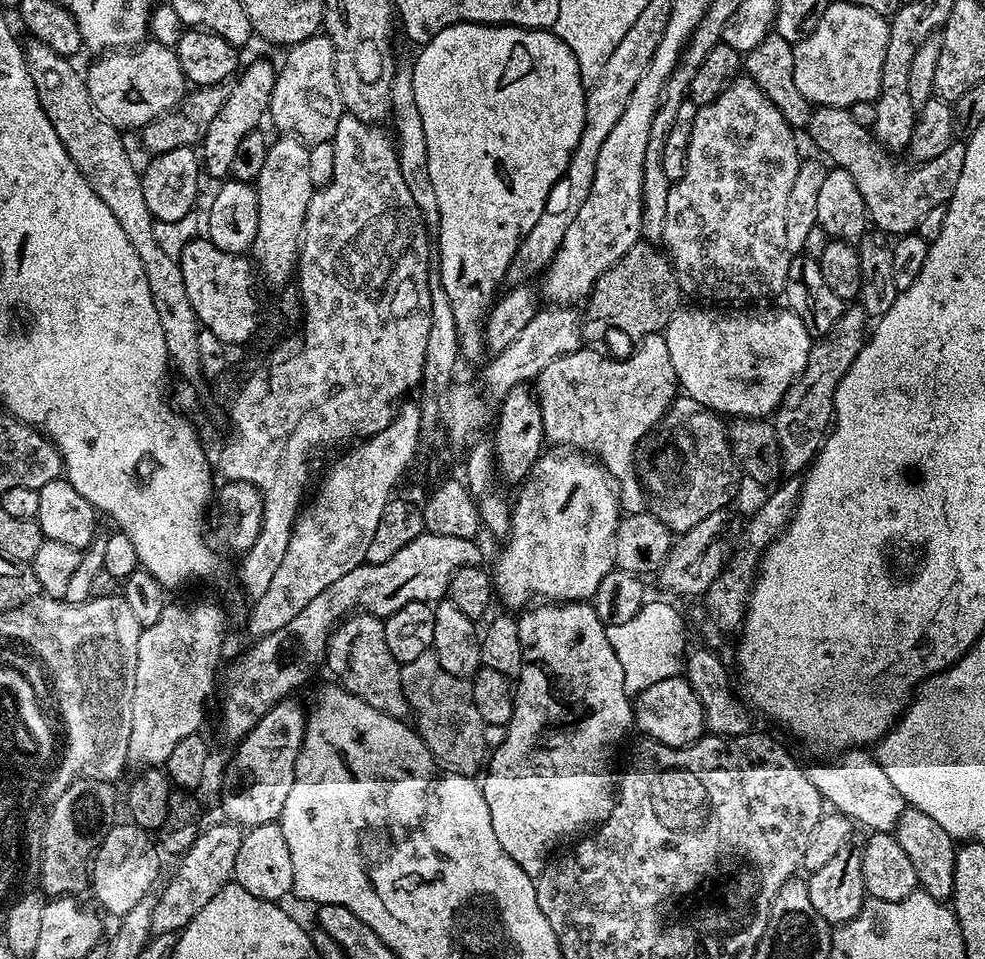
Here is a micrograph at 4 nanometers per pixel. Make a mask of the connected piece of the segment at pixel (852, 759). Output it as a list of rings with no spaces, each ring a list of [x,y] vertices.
[[[847,749],[831,759],[834,761],[811,769],[810,775],[815,788],[835,811],[846,814],[857,825],[868,827],[869,831],[893,833],[908,805],[879,761],[867,752],[865,749]]]

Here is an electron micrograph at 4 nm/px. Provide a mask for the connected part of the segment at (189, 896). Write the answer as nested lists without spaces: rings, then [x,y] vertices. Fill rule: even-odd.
[[[223,822],[223,823],[224,824],[214,824],[210,827],[208,827],[207,825],[201,831],[200,835],[195,840],[194,845],[191,846],[190,850],[185,852],[179,859],[178,864],[180,864],[180,866],[177,868],[170,882],[165,886],[162,894],[160,896],[157,895],[157,898],[155,899],[154,910],[151,912],[151,933],[153,935],[160,935],[162,933],[170,933],[172,935],[175,935],[182,932],[184,928],[189,924],[189,922],[193,920],[194,915],[198,914],[198,912],[202,910],[202,907],[206,906],[206,903],[210,902],[211,898],[214,898],[217,896],[218,890],[224,888],[225,885],[232,880],[235,855],[238,854],[238,849],[241,846],[241,838],[243,836],[243,831],[241,830],[239,825],[235,825],[231,822]]]

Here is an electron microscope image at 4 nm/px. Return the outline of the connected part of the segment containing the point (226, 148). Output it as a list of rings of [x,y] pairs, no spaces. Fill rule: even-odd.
[[[256,60],[253,64],[247,64],[243,65],[242,71],[235,77],[230,98],[226,98],[226,106],[218,110],[218,118],[210,122],[210,130],[206,130],[206,138],[202,141],[203,171],[207,175],[209,172],[216,182],[223,181],[228,176],[230,161],[233,160],[242,138],[261,127],[260,119],[268,116],[268,103],[274,94],[277,65],[268,60]]]

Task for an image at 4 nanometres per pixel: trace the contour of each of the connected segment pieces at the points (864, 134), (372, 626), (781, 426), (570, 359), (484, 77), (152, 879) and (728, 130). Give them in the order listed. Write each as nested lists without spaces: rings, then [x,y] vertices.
[[[813,107],[806,125],[807,132],[809,138],[833,160],[831,163],[835,167],[846,170],[846,174],[854,178],[868,207],[869,221],[892,238],[915,233],[926,210],[934,210],[939,204],[947,205],[954,194],[954,186],[958,186],[968,149],[967,143],[954,142],[946,146],[938,158],[916,164],[909,172],[904,168],[896,172],[896,164],[892,161],[895,159],[876,143],[869,129],[860,125],[849,109]]]
[[[361,611],[341,620],[328,637],[326,668],[327,664],[329,670],[340,679],[337,680],[339,687],[360,696],[362,702],[374,706],[374,710],[382,710],[397,718],[409,715],[408,703],[402,690],[401,665],[394,654],[390,654],[390,646],[386,646],[384,620],[381,617]]]
[[[845,307],[844,313],[834,322],[832,329],[813,343],[806,366],[800,376],[789,384],[779,406],[774,409],[770,423],[776,429],[776,447],[785,473],[803,473],[815,460],[834,420],[832,403],[836,397],[836,387],[864,345],[869,324],[870,318],[863,308]]]
[[[657,334],[654,336],[643,337],[639,341],[640,344],[636,348],[636,353],[633,356],[628,356],[625,360],[611,360],[608,356],[603,356],[600,352],[595,352],[595,347],[581,346],[576,352],[565,352],[554,362],[550,362],[550,366],[546,366],[546,370],[542,370],[537,374],[534,381],[534,395],[536,397],[536,405],[540,408],[542,416],[542,430],[544,431],[544,439],[549,445],[552,446],[567,446],[572,450],[579,450],[585,454],[591,454],[593,457],[598,458],[599,463],[602,465],[605,472],[613,481],[618,482],[618,496],[625,505],[629,504],[629,509],[632,512],[643,512],[646,508],[646,501],[644,498],[644,491],[640,489],[640,479],[636,476],[636,466],[634,457],[636,455],[636,446],[655,429],[663,418],[665,412],[672,405],[672,401],[678,392],[678,381],[676,378],[676,371],[674,370],[674,362],[670,362],[670,350],[666,346],[663,335]]]
[[[455,24],[442,30],[435,38],[419,49],[416,65],[411,65],[413,76],[414,100],[418,113],[422,118],[422,129],[425,131],[426,154],[429,160],[430,181],[438,198],[438,214],[440,215],[440,269],[438,275],[445,287],[446,294],[453,305],[460,306],[468,299],[476,300],[480,292],[476,288],[492,288],[506,274],[506,265],[518,250],[520,240],[534,226],[536,216],[542,214],[544,200],[550,198],[550,190],[554,190],[554,182],[564,176],[566,166],[574,154],[574,146],[578,146],[578,138],[582,138],[586,106],[584,98],[586,89],[580,71],[578,58],[559,40],[555,31],[542,28],[515,28],[509,24]]]
[[[131,822],[117,823],[109,828],[108,833],[104,835],[104,840],[99,848],[96,849],[95,856],[90,861],[90,892],[96,895],[96,900],[108,912],[113,912],[116,918],[124,916],[138,902],[142,902],[144,896],[149,895],[156,884],[156,879],[160,876],[161,853],[154,843],[153,837],[142,828],[137,828]]]
[[[747,74],[737,75],[735,78],[729,80],[722,91],[714,98],[714,102],[702,104],[697,107],[696,117],[694,118],[694,130],[690,134],[688,153],[684,158],[684,173],[668,189],[668,197],[666,198],[666,222],[664,223],[664,238],[662,241],[663,251],[671,263],[672,273],[676,276],[676,284],[680,287],[681,293],[685,297],[697,296],[700,300],[760,300],[763,296],[779,297],[783,293],[786,274],[788,273],[788,261],[790,259],[790,253],[786,246],[786,201],[790,199],[790,186],[794,186],[794,178],[798,174],[798,166],[802,163],[802,155],[800,156],[800,148],[796,145],[795,135],[797,136],[797,133],[794,131],[792,125],[786,122],[786,118],[780,113],[778,106],[774,106],[774,102],[770,102],[770,98],[766,98],[764,91]]]

